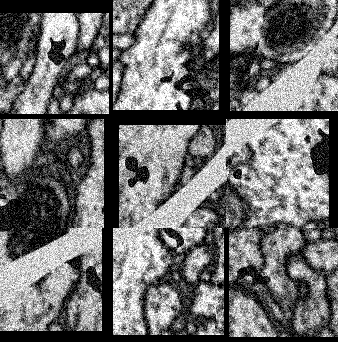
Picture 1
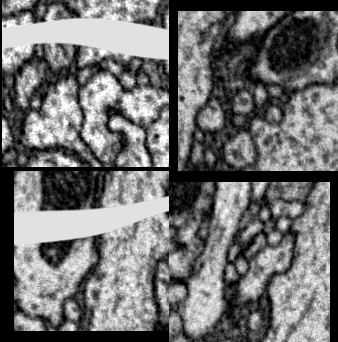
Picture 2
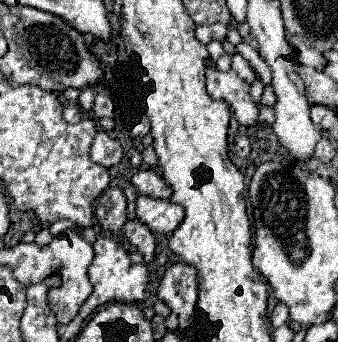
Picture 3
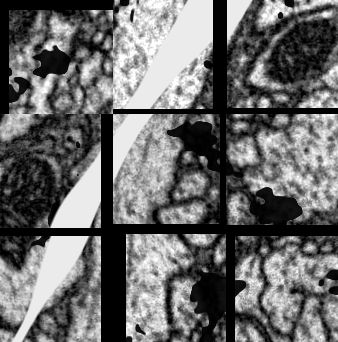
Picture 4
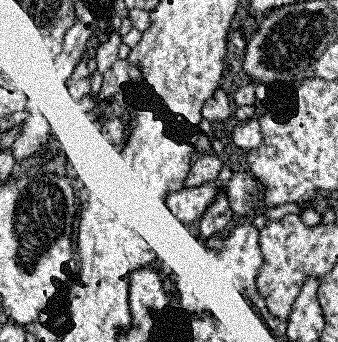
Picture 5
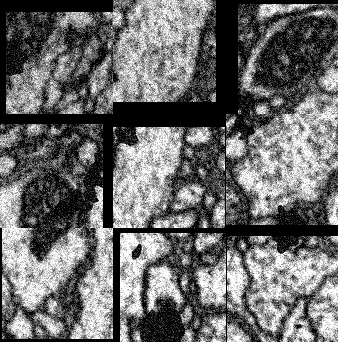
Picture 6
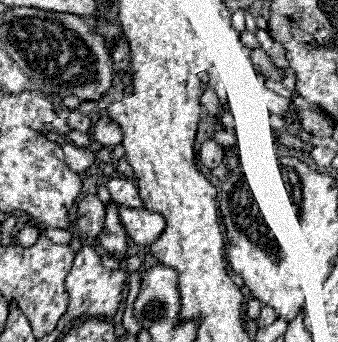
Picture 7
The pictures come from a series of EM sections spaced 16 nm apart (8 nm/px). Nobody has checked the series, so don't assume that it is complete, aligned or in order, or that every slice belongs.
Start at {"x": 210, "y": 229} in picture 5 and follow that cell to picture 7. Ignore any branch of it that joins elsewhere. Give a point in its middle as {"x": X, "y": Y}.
{"x": 113, "y": 237}

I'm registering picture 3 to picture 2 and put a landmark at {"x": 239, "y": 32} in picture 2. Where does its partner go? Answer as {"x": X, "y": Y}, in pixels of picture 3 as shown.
{"x": 107, "y": 34}

